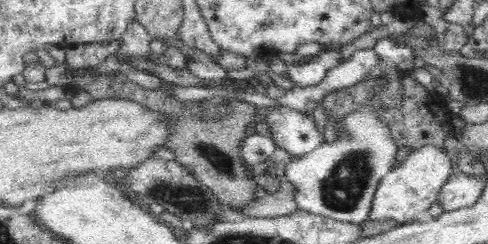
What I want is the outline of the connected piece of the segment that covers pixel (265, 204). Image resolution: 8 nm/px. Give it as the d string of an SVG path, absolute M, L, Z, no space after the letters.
M284 178L279 185L280 188L275 194L266 194L255 202L248 203L247 207L243 208L243 215L274 218L292 214L300 209L296 202L295 186Z

